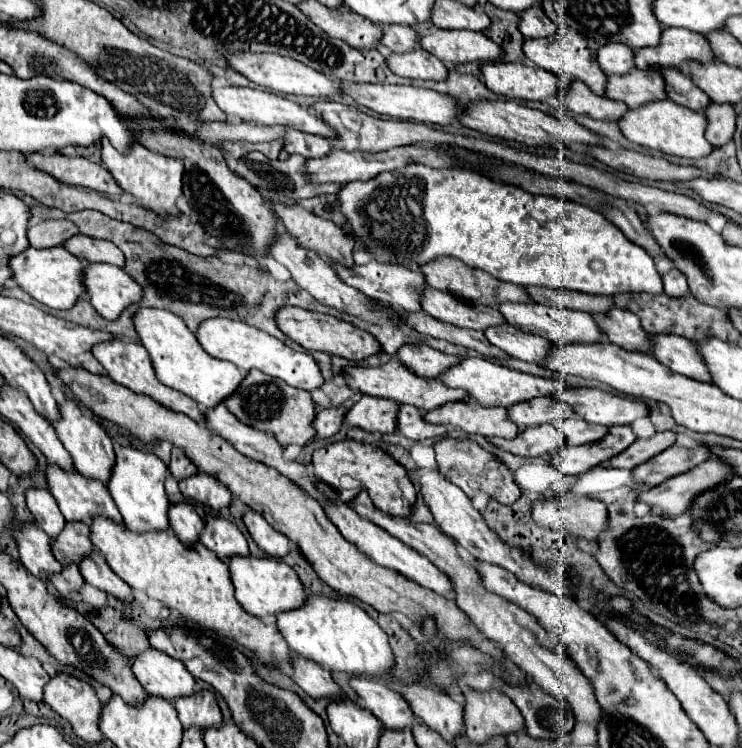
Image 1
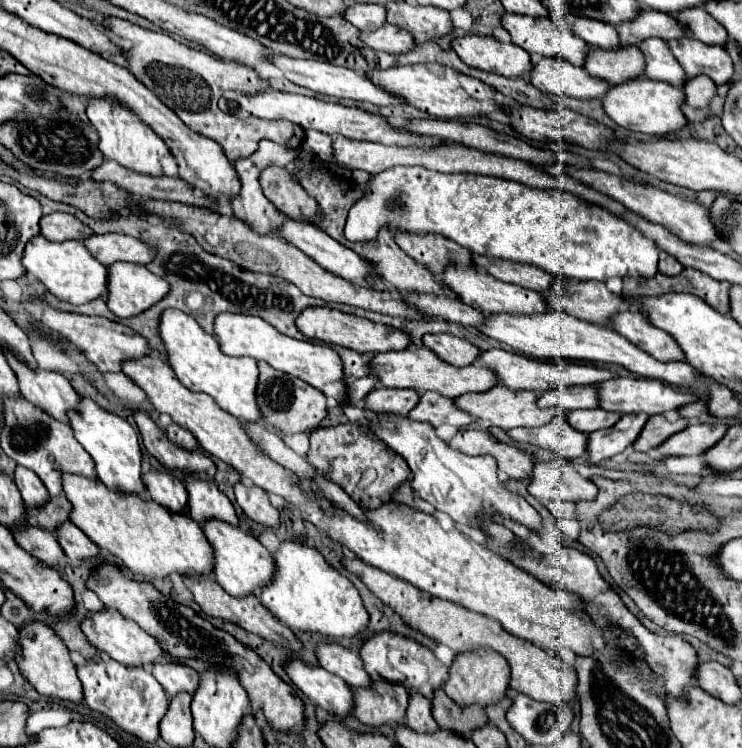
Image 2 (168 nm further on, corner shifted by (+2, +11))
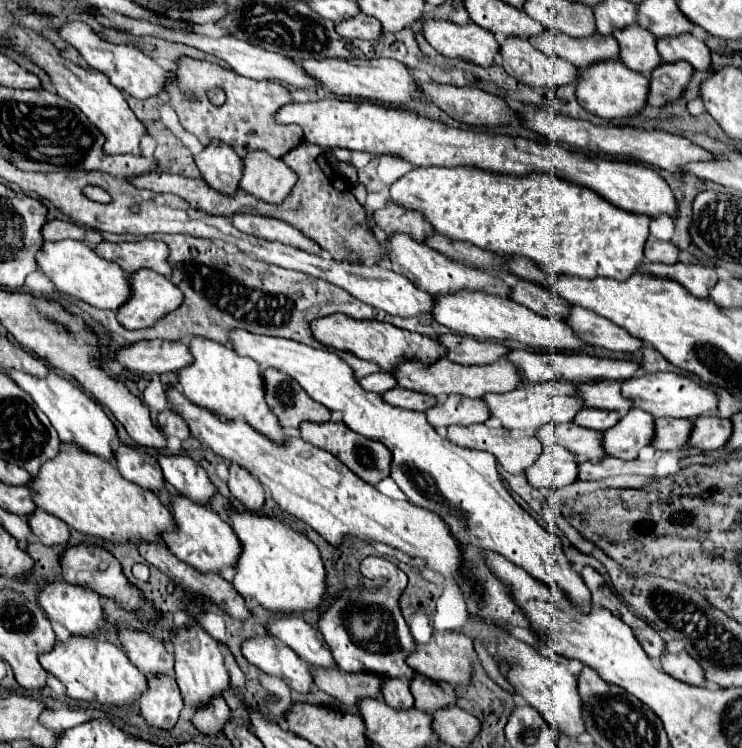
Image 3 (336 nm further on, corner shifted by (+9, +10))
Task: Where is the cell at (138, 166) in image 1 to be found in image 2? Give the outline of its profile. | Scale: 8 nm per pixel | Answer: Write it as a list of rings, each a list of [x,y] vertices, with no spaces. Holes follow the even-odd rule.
[[[94,98],[88,108],[86,114],[92,122],[92,126],[96,128],[98,136],[100,136],[100,152],[104,154],[104,158],[116,160],[120,166],[134,170],[138,174],[148,174],[148,176],[164,176],[160,158],[170,156],[168,146],[164,144],[164,140],[150,128],[146,126],[142,120],[138,120],[126,106],[116,104],[110,98]]]

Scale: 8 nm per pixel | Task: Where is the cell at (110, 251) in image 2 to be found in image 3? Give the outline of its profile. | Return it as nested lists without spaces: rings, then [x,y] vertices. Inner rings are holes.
[[[133,241],[133,243],[99,243],[95,251],[121,265],[127,273],[135,273],[143,267],[153,269],[165,277],[171,277],[171,265],[169,265],[169,247],[163,241]]]

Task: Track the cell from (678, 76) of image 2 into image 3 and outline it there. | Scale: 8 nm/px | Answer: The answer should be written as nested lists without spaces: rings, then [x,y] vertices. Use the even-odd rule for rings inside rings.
[[[627,25],[623,29],[615,29],[613,37],[619,43],[619,59],[633,71],[647,75],[649,69],[659,65],[661,57],[655,47],[655,35],[647,33],[647,29],[639,25]]]

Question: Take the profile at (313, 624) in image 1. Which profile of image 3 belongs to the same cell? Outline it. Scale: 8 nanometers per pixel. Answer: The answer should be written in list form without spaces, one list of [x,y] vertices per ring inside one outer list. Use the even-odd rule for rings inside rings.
[[[235,507],[229,509],[227,517],[241,543],[233,579],[233,587],[241,595],[255,597],[273,613],[293,613],[321,605],[325,595],[325,569],[319,549],[303,533],[267,515],[239,511]]]

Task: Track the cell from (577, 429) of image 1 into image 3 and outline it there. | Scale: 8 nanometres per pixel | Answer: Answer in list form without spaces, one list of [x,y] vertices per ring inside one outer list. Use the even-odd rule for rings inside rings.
[[[583,407],[583,409],[577,413],[575,423],[581,425],[581,427],[587,427],[587,429],[595,429],[595,431],[607,431],[607,429],[611,429],[619,419],[621,419],[621,413],[619,413],[619,411]]]

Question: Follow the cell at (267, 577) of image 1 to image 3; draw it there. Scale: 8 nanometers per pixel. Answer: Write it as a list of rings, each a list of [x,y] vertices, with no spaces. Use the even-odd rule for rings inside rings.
[[[175,495],[175,497],[171,497],[171,515],[175,519],[177,529],[163,533],[161,539],[175,557],[179,557],[181,561],[185,561],[205,573],[209,573],[209,571],[217,573],[221,567],[235,565],[239,549],[241,549],[241,545],[237,545],[239,539],[235,537],[235,531],[231,529],[231,525],[227,521],[223,521],[215,511],[211,511],[205,505],[193,503],[185,495]]]

